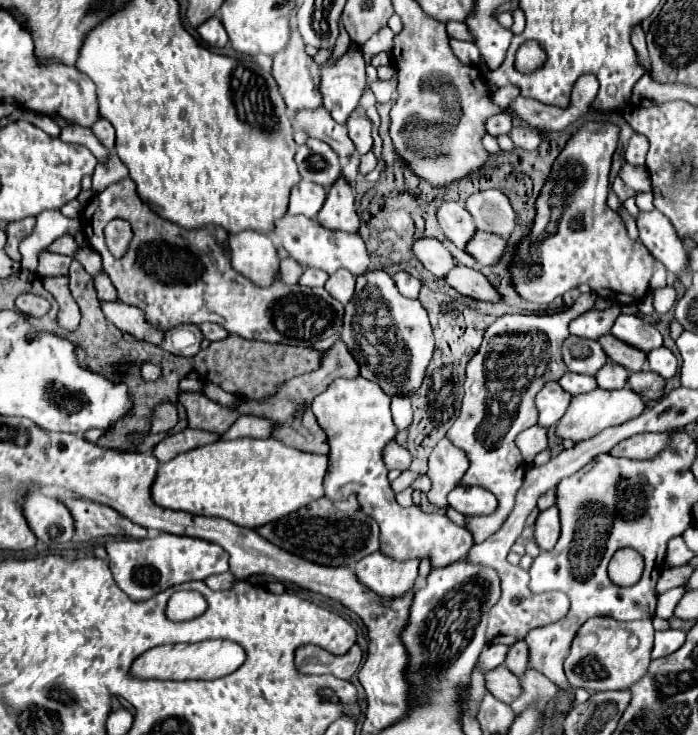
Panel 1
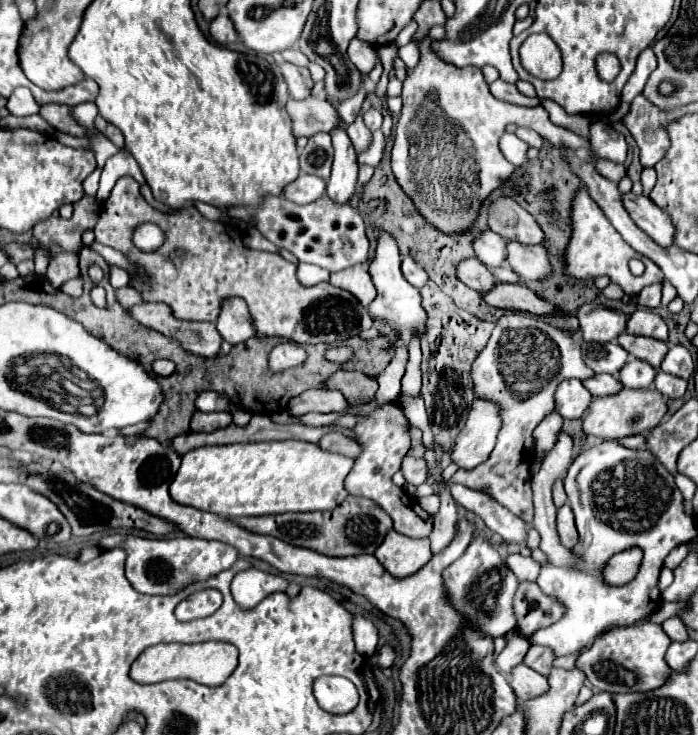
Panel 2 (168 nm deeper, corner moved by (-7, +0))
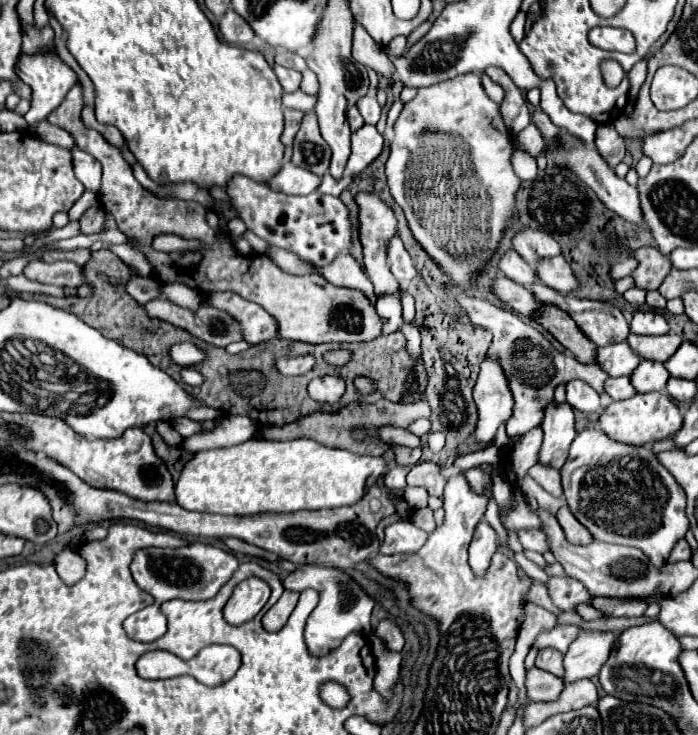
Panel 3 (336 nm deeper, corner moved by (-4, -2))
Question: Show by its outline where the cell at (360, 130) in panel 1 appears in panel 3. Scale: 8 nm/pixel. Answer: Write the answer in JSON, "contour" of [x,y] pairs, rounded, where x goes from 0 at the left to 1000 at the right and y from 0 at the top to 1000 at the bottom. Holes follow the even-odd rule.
{"contour":[[[520,131],[514,139],[511,139],[511,147],[523,163],[523,169],[540,169],[543,166],[543,158],[546,158],[546,144],[540,141],[540,133],[537,131]]]}

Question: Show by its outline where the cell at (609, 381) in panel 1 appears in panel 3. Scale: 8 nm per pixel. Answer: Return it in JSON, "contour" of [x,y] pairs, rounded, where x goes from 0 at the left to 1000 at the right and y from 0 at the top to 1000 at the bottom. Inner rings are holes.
{"contour":[[[921,490],[913,503],[907,506],[904,517],[907,517],[907,525],[915,531],[915,533],[950,533],[953,531],[953,522],[958,517],[958,506],[956,501],[950,498],[950,493],[938,493],[938,490]]]}

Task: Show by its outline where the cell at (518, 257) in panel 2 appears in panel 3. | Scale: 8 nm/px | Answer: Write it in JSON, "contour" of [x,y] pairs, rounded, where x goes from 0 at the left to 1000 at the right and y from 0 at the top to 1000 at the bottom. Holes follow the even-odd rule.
{"contour":[[[795,348],[792,354],[775,354],[775,359],[769,359],[769,376],[778,386],[789,389],[804,400],[818,400],[830,392],[830,381],[807,348]]]}

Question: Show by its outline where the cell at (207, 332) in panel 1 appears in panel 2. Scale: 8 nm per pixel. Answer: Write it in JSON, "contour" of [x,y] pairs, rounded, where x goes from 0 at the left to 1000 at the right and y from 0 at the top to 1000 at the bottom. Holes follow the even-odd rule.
{"contour":[[[330,405],[327,411],[321,411],[318,424],[309,435],[309,446],[315,457],[330,468],[344,468],[367,454],[355,433],[355,419],[350,416],[350,411],[344,411],[344,405]]]}

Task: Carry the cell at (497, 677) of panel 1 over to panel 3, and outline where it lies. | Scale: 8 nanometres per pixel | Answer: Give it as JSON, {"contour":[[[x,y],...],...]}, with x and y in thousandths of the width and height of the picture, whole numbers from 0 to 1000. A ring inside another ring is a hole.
{"contour":[[[761,909],[755,914],[752,936],[755,936],[755,947],[764,955],[792,955],[792,952],[798,952],[798,947],[809,936],[809,928],[781,912]]]}

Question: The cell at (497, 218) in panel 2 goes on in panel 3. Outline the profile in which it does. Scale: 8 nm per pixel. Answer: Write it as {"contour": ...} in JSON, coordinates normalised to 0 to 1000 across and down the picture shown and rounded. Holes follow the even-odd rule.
{"contour":[[[752,310],[738,321],[735,337],[744,343],[744,348],[752,356],[764,362],[778,351],[792,351],[804,346],[804,335],[792,321],[775,313],[761,313],[761,310]]]}

